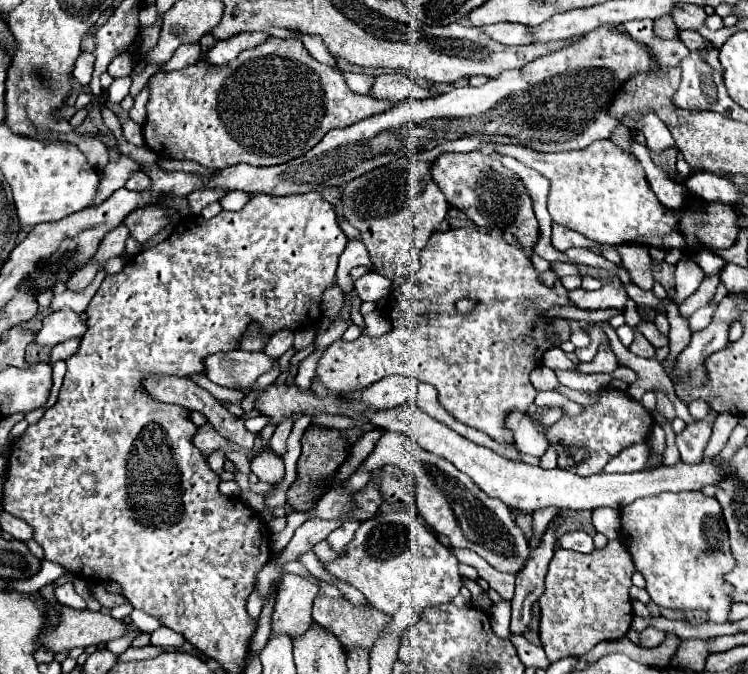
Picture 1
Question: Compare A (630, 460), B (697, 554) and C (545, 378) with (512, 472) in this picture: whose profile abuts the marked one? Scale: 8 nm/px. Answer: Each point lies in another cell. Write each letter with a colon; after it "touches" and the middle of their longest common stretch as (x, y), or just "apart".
A: touches (624, 472)
B: touches (658, 494)
C: apart

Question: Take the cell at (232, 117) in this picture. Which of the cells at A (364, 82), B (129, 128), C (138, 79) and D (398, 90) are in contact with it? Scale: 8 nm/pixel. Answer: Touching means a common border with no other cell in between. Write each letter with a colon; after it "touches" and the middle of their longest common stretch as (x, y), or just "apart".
A: touches (349, 87)
B: touches (143, 135)
C: touches (152, 75)
D: touches (381, 98)

